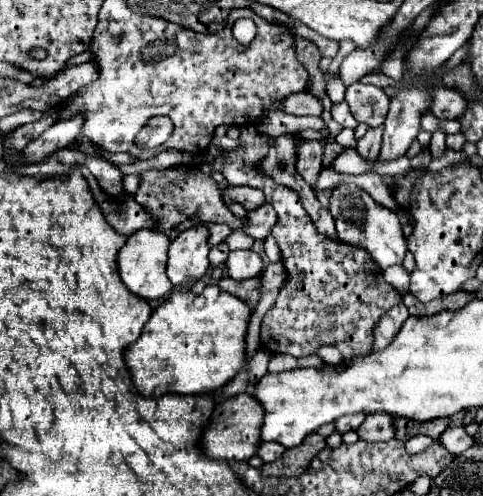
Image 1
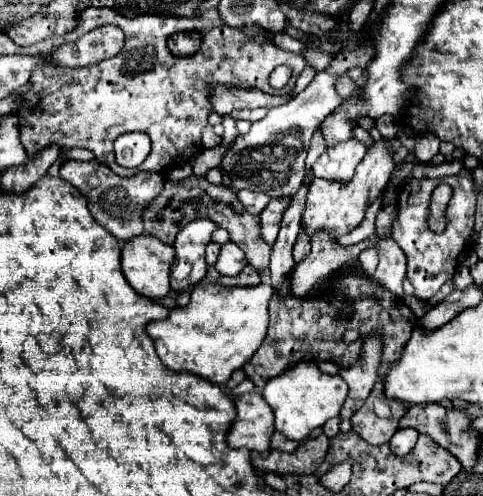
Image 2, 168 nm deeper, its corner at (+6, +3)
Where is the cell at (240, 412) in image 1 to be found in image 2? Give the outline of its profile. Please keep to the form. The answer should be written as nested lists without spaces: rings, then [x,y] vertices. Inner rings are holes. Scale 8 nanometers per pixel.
[[[258,392],[238,396],[236,420],[232,422],[226,442],[230,448],[248,448],[264,452],[274,432],[274,414]]]

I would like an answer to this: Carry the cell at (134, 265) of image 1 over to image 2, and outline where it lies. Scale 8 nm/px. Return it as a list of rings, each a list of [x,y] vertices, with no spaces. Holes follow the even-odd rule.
[[[134,236],[130,240],[126,240],[122,244],[122,256],[120,256],[120,262],[122,262],[122,274],[124,278],[128,280],[128,284],[142,296],[146,298],[164,298],[168,292],[170,292],[170,280],[168,280],[168,274],[170,274],[170,266],[172,266],[172,260],[174,260],[174,248],[156,240],[154,236]]]

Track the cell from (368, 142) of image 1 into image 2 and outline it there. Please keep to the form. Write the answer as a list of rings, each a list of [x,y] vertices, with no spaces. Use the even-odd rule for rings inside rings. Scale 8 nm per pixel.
[[[358,140],[340,142],[336,148],[328,148],[314,164],[314,176],[326,180],[350,180],[356,166],[366,154],[366,146]]]

